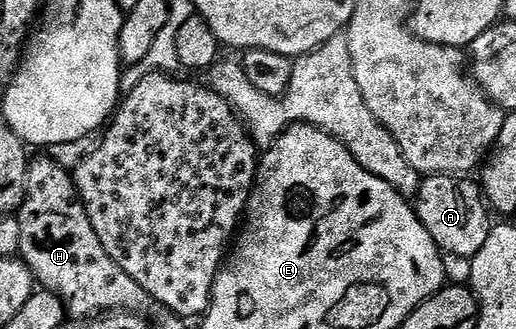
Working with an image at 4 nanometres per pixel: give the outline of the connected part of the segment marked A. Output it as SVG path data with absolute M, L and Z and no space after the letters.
M427 176L419 183L418 195L413 201L414 212L420 218L424 230L432 234L443 253L451 256L472 257L488 239L492 227L491 209L481 187L470 178L461 176Z

